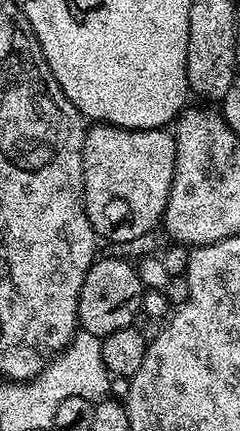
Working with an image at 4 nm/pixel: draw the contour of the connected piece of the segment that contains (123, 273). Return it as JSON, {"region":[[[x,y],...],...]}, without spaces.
{"region":[[[97,258],[92,268],[86,273],[86,281],[82,281],[82,293],[78,293],[78,317],[79,326],[83,330],[89,331],[91,335],[106,336],[110,333],[118,333],[118,329],[126,329],[137,322],[136,318],[141,318],[142,297],[145,293],[145,285],[140,280],[137,268],[124,259],[104,259]]]}

